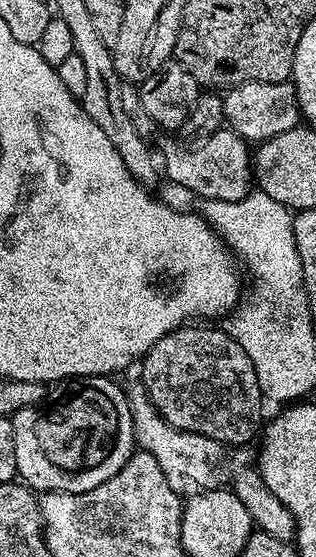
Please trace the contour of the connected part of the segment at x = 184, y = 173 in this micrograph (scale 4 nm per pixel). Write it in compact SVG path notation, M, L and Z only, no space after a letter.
M223 129L197 144L195 151L182 151L183 144L166 143L160 151L160 167L178 187L198 195L199 200L240 201L252 190L252 151L247 140Z

